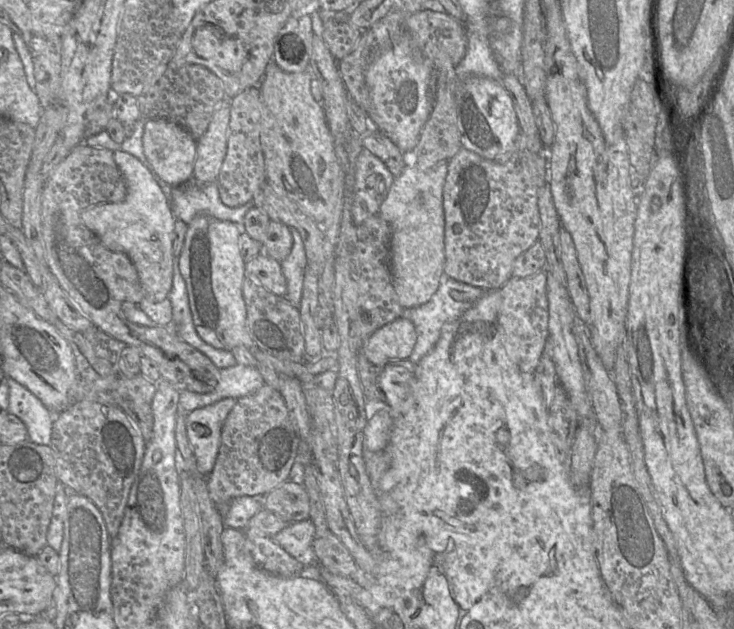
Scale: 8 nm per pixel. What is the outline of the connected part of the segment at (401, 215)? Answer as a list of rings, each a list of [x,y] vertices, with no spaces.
[[[448,161],[435,167],[420,170],[416,166],[406,166],[403,172],[394,178],[386,199],[380,206],[379,215],[390,225],[390,270],[393,286],[399,304],[404,309],[410,309],[427,303],[440,285],[444,274],[445,217],[443,209],[443,189],[448,174]]]

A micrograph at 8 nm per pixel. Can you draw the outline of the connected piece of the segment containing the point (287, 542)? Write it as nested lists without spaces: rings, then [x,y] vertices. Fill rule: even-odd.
[[[310,518],[287,524],[287,526],[277,533],[273,539],[294,558],[303,560],[305,564],[315,563],[312,552],[312,543],[315,539],[315,526]]]

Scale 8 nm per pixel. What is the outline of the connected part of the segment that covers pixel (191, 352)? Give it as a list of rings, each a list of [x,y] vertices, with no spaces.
[[[84,142],[75,146],[55,167],[42,191],[42,236],[47,265],[61,288],[92,324],[153,360],[158,366],[161,380],[167,381],[178,391],[210,393],[219,380],[216,366],[180,338],[174,323],[139,326],[129,322],[122,314],[120,306],[123,302],[138,305],[145,297],[136,268],[126,254],[106,248],[80,218],[81,212],[89,207],[119,203],[125,196],[125,180],[114,161],[113,151],[90,147]]]

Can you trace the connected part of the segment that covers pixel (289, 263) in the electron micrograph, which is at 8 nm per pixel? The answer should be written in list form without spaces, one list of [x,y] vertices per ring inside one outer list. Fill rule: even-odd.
[[[290,228],[290,230],[293,237],[292,249],[286,259],[280,262],[280,265],[287,283],[285,297],[298,309],[302,298],[307,257],[299,232],[295,228]]]

